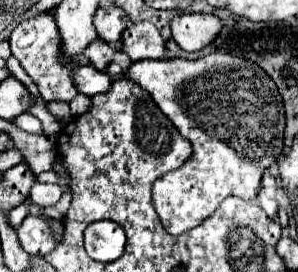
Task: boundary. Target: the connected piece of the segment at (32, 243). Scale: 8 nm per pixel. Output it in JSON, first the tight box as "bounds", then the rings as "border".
{"bounds":[16,214,58,256],"border":[[[30,214],[24,218],[24,222],[20,224],[20,228],[16,232],[18,232],[18,240],[20,240],[22,248],[28,254],[46,256],[58,246],[56,232],[50,226],[50,222],[52,222],[52,218],[48,218],[46,214],[42,214],[42,216]]]}

